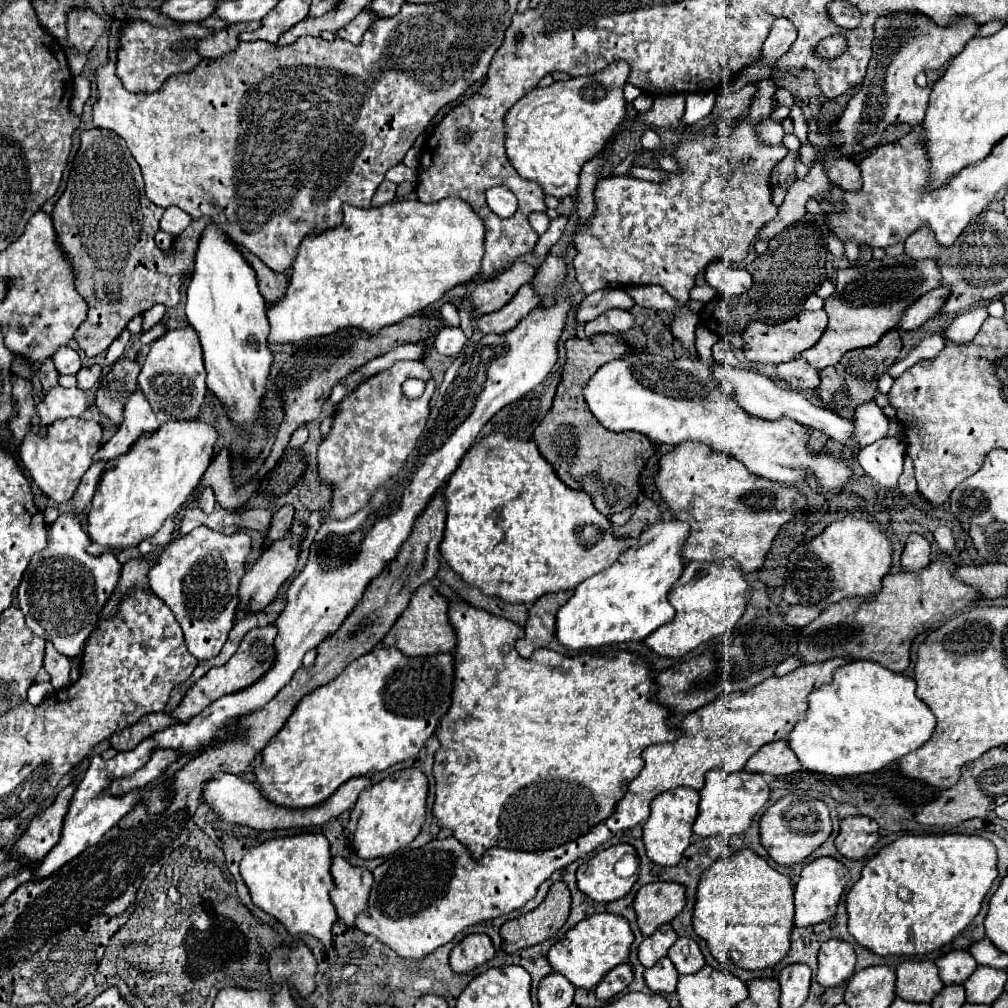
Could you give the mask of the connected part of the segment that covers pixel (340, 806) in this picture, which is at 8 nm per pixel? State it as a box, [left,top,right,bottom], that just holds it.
[200,773,372,831]

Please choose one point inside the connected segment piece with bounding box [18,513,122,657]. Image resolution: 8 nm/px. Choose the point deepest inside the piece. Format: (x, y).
(62, 592)

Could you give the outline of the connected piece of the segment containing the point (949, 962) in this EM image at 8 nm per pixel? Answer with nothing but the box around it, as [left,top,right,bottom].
[936,951,978,985]

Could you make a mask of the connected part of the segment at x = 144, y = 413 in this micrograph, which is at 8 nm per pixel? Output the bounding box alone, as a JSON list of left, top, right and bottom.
[94,389,160,461]

